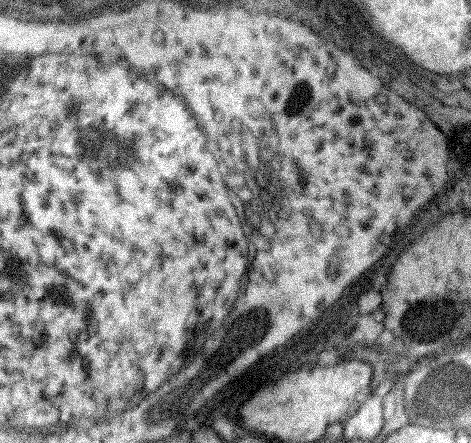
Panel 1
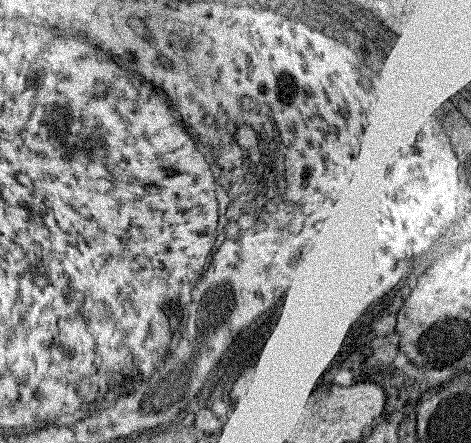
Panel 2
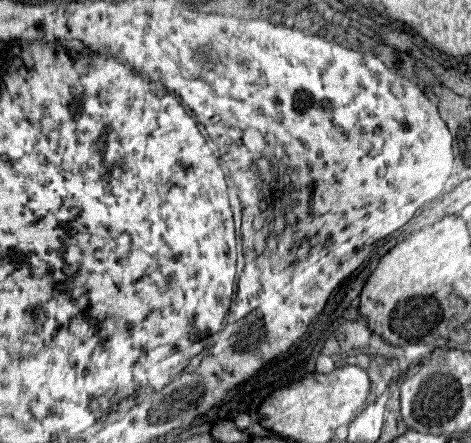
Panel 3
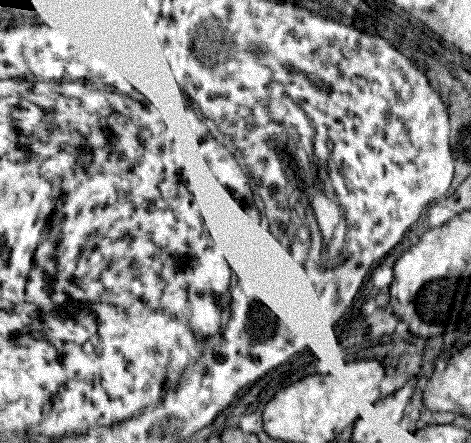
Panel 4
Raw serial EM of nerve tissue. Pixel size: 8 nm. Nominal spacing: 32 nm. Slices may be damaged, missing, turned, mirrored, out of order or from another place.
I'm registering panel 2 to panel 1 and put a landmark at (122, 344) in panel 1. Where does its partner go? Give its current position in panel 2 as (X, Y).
(105, 322)

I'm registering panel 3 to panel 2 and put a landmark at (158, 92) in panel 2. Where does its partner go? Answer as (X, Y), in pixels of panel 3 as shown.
(176, 97)

